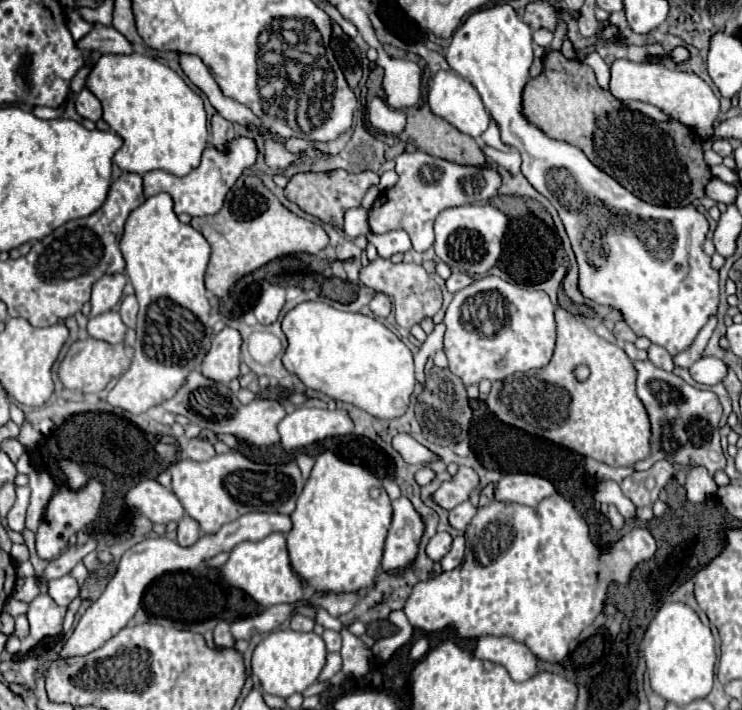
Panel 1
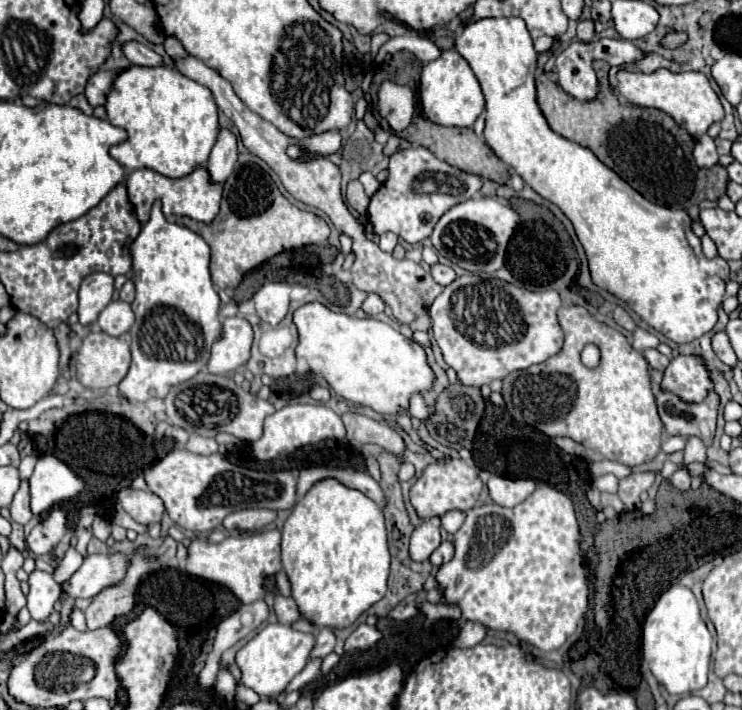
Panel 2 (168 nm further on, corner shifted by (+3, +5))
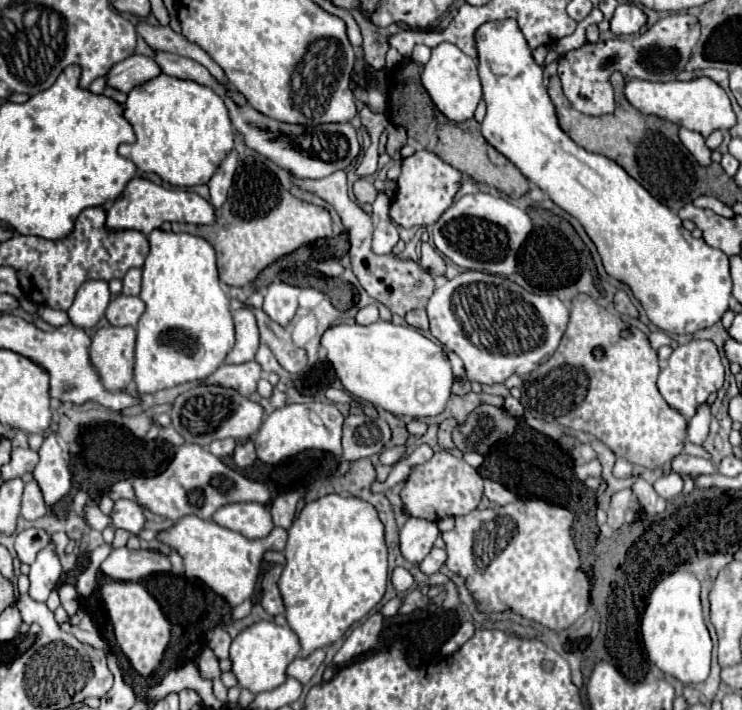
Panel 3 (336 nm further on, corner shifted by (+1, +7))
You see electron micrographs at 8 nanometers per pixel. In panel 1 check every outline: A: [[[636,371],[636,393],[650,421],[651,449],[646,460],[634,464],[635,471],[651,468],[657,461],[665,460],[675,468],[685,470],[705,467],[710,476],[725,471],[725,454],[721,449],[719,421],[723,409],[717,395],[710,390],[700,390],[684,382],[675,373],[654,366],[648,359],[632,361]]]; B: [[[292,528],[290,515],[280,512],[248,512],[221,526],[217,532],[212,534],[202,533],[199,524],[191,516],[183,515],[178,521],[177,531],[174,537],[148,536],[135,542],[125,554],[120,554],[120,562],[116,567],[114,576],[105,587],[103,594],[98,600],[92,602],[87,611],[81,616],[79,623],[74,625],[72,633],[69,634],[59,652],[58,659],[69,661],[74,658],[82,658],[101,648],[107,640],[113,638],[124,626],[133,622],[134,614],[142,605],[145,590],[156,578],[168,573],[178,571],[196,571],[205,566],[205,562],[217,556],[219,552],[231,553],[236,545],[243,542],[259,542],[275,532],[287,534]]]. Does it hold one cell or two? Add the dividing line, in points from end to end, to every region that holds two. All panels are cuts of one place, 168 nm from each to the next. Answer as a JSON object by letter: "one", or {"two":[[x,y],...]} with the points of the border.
{"A":"one","B":{"two":[[202,533],[189,546],[181,545],[174,536]]}}

